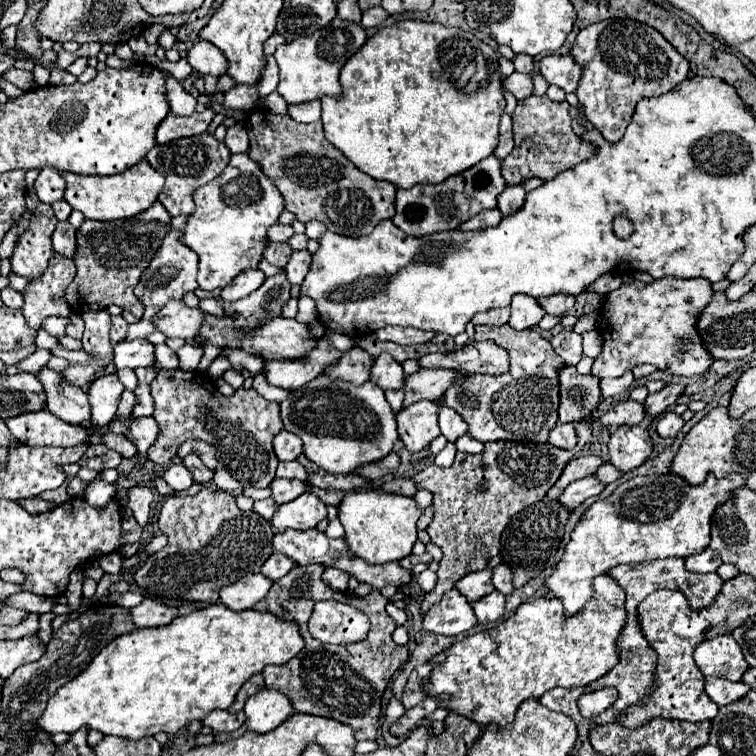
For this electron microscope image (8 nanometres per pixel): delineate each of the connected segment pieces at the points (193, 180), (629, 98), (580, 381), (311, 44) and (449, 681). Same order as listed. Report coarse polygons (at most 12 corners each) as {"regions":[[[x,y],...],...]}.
{"regions":[[[203,132],[157,144],[145,158],[165,174],[159,202],[171,216],[195,210],[231,150]],[[603,20],[571,48],[589,122],[623,138],[689,62],[651,26]],[[559,368],[559,422],[599,406],[599,378]],[[331,20],[277,48],[287,104],[339,96],[339,70],[367,40]],[[625,590],[575,616],[531,598],[431,660],[429,696],[483,726],[615,664]]]}

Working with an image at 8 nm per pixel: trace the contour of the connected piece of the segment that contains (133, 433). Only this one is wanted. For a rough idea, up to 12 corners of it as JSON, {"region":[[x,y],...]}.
{"region":[[135,418],[129,432],[141,456],[159,436],[159,426],[153,418]]}

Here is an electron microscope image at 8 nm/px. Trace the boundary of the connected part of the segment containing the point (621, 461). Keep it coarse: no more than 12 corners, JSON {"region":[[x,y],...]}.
{"region":[[617,428],[609,462],[627,474],[651,454],[647,428]]}

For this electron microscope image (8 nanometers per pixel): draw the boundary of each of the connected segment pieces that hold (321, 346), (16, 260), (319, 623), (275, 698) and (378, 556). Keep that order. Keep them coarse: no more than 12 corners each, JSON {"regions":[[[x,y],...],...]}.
{"regions":[[[319,340],[307,360],[267,364],[267,382],[299,390],[341,355]],[[39,204],[11,256],[11,272],[35,280],[53,258],[53,208]],[[317,602],[309,632],[323,644],[365,640],[369,618],[349,604]],[[263,690],[245,702],[245,726],[265,734],[283,724],[291,702]],[[379,490],[339,506],[349,550],[399,562],[417,540],[417,502]]]}

